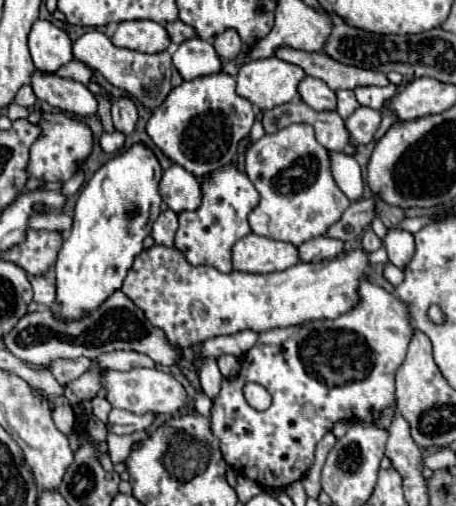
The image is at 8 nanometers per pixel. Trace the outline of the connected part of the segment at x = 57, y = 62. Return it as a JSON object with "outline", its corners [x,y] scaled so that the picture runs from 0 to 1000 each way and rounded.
{"outline":[[[81,40],[64,63],[64,103],[68,119],[81,138],[94,142],[121,142],[151,119],[160,119],[156,107],[156,79],[143,67],[143,59],[125,55],[107,40]]]}

